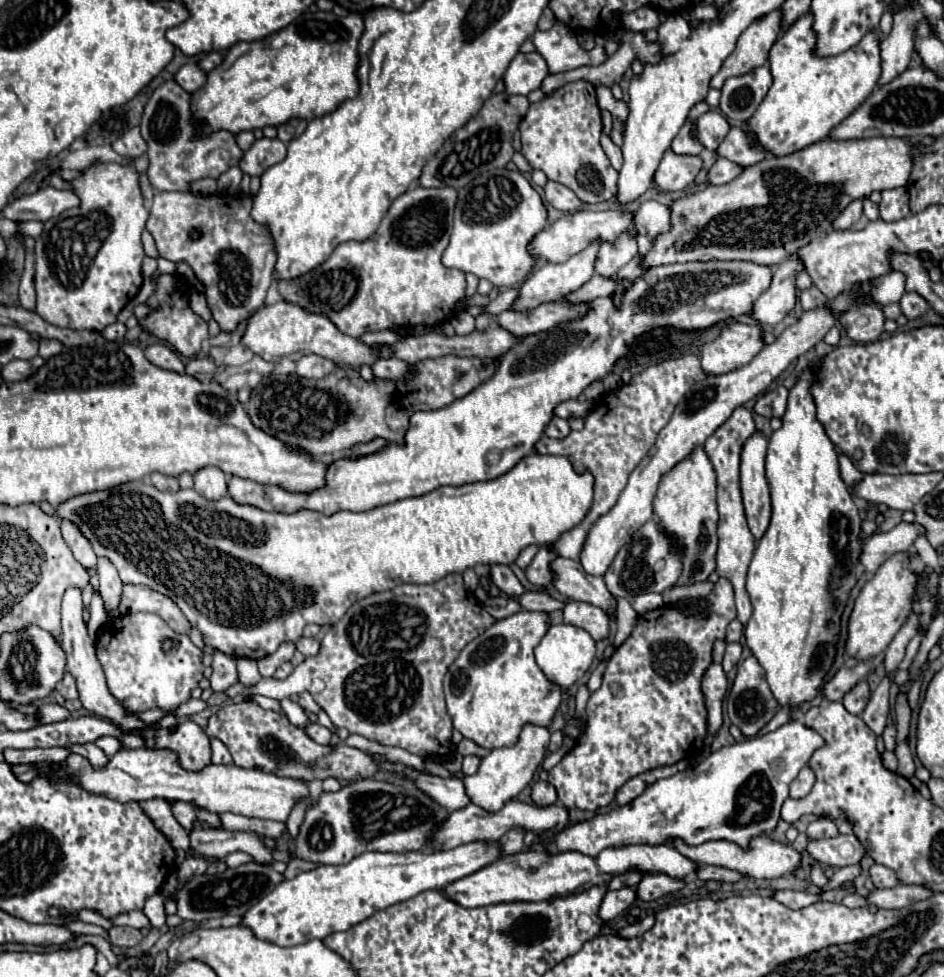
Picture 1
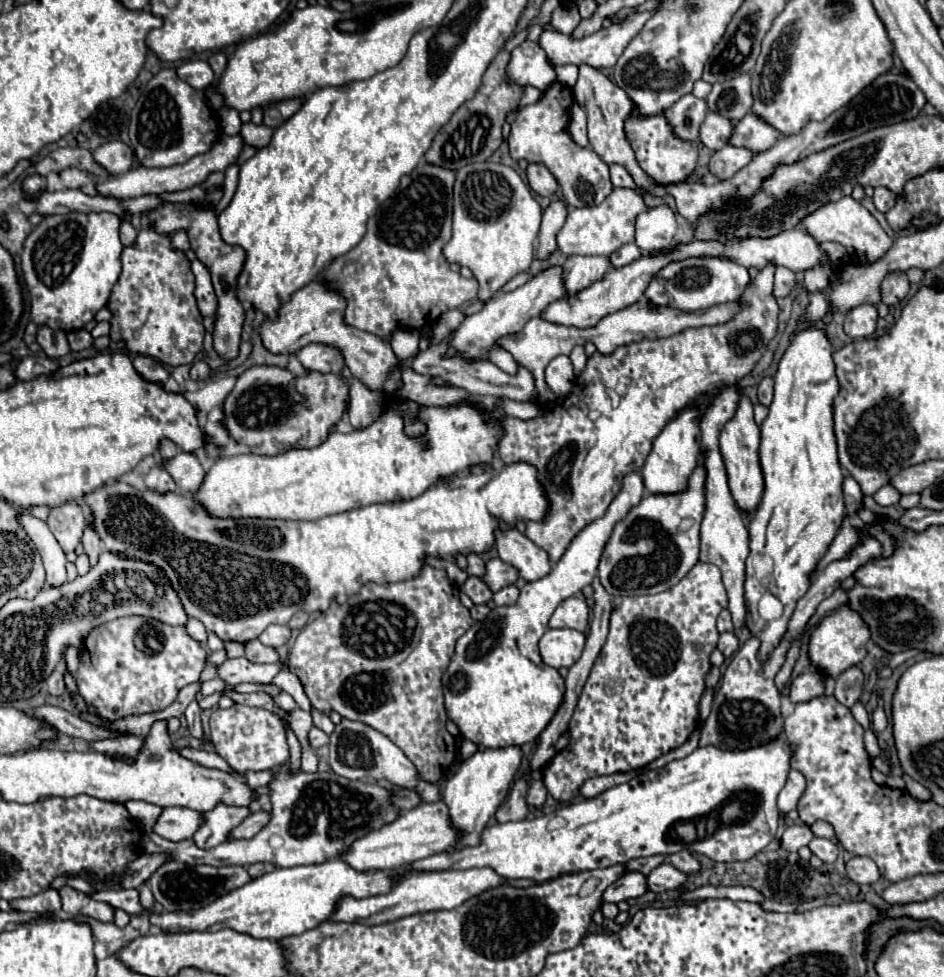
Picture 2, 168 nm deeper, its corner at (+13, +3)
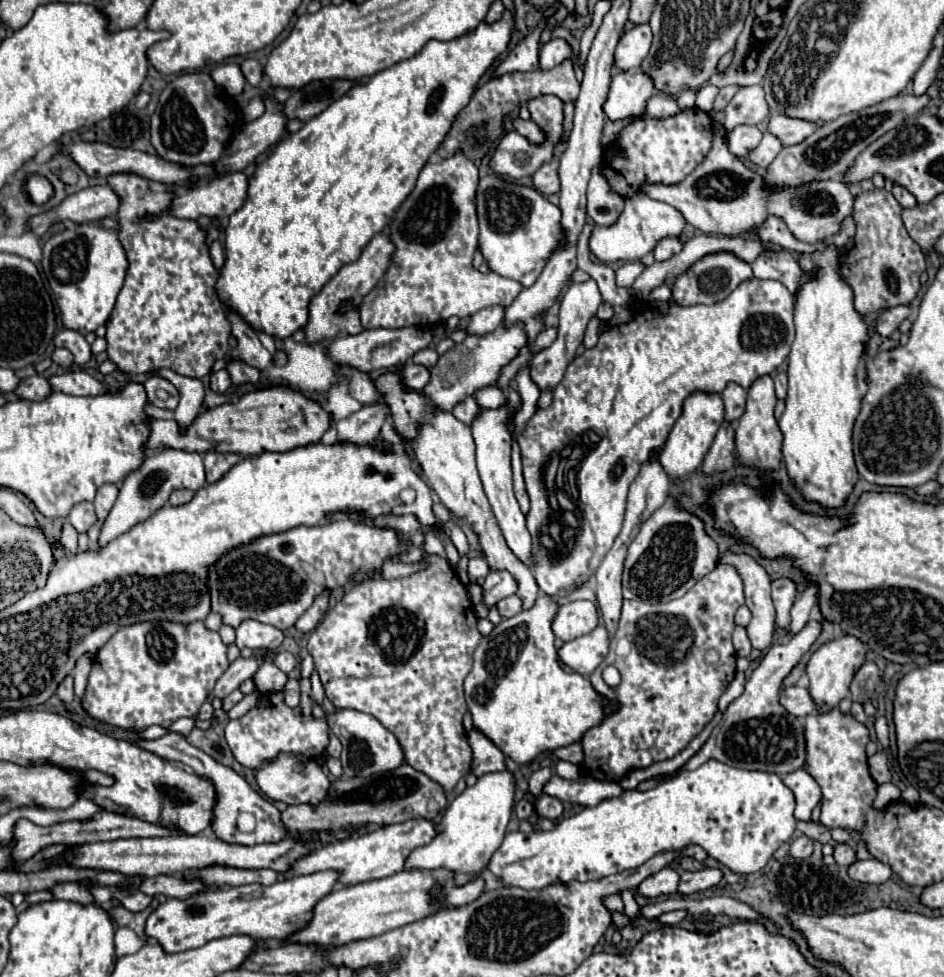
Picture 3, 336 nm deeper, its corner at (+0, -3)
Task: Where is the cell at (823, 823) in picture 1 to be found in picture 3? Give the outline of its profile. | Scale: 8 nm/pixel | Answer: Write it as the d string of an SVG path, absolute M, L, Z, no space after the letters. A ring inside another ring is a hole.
M802 835L802 837L798 837L796 841L792 841L792 845L790 845L790 855L792 855L794 859L806 859L806 857L810 857L810 855L812 855L812 839L806 837L806 835Z

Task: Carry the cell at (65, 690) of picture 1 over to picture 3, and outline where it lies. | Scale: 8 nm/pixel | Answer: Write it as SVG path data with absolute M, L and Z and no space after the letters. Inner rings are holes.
M68 675L68 677L58 685L56 695L58 695L64 703L70 703L70 701L74 699L74 679L72 679L72 675Z

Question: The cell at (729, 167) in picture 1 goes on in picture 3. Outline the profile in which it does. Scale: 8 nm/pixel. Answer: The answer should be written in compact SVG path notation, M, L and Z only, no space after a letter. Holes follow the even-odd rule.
M766 131L762 143L758 145L758 149L754 149L754 153L750 153L748 161L752 161L758 169L766 169L780 151L782 151L782 141L776 135Z

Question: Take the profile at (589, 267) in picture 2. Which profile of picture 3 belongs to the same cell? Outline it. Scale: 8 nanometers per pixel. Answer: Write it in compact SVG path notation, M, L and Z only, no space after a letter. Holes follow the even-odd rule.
M588 279L586 283L572 283L568 287L568 291L564 293L562 303L560 303L558 337L554 339L554 343L550 347L534 353L534 357L530 359L530 377L538 385L540 391L554 389L562 381L568 363L574 359L576 349L582 345L586 325L588 325L590 317L596 315L596 309L600 307L600 303L602 303L602 295L598 293L598 285L594 285L594 279Z

